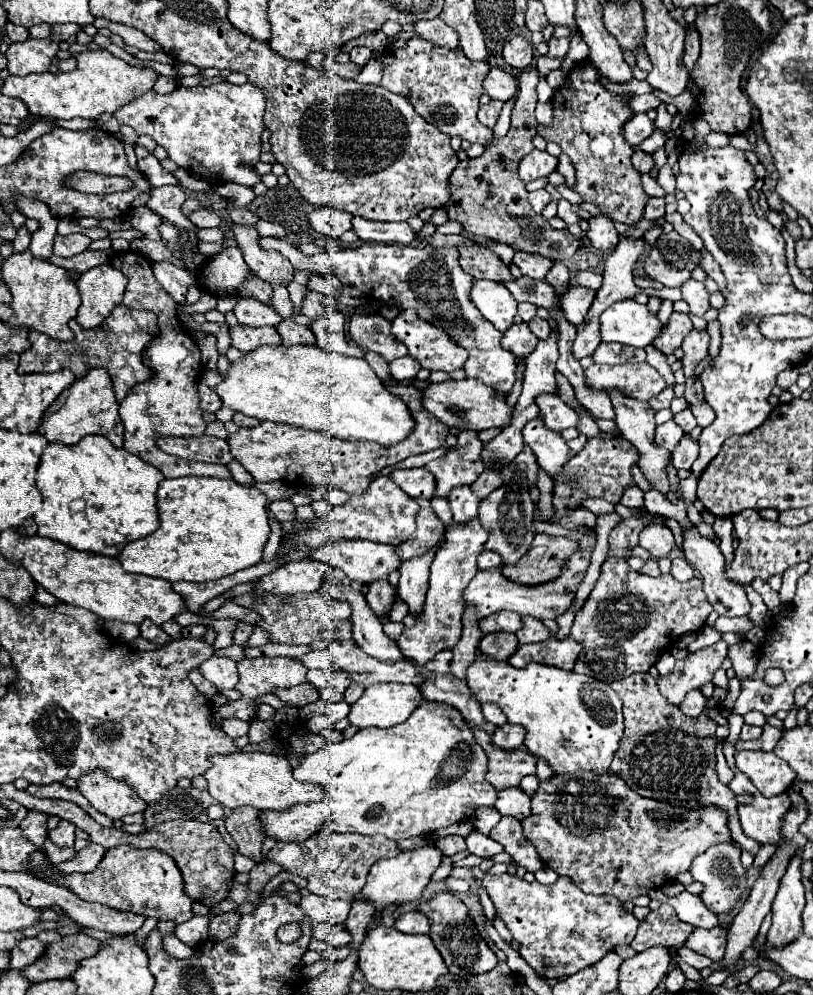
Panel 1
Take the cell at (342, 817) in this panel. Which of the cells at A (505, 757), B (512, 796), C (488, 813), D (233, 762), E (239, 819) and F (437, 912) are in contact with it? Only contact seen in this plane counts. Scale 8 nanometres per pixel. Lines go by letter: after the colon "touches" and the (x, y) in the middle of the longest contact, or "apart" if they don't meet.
A: touches (487, 760)
B: touches (496, 798)
C: touches (479, 807)
D: touches (298, 803)
E: touches (260, 824)
F: apart

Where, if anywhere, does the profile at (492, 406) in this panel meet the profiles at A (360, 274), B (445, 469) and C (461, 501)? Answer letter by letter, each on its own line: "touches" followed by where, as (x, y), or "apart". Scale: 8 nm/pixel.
A: touches (487, 384)
B: touches (469, 430)
C: apart

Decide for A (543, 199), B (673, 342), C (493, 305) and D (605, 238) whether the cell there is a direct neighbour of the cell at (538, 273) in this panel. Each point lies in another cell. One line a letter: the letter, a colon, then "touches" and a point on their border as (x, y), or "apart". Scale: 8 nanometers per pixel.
A: apart
B: apart
C: apart
D: apart

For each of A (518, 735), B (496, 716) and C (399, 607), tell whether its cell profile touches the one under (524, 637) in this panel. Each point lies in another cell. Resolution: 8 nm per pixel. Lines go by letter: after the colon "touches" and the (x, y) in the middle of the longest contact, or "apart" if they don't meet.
A: apart
B: apart
C: apart

